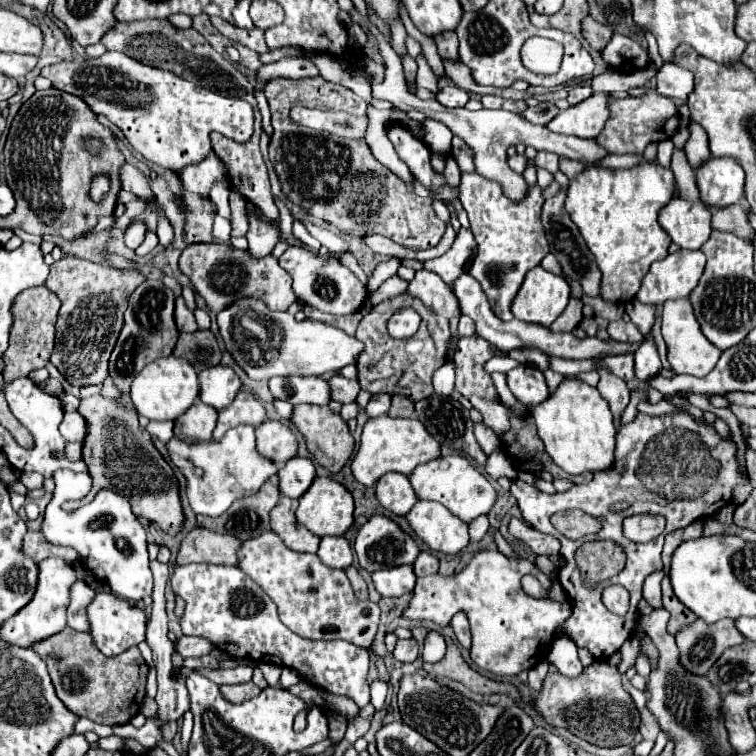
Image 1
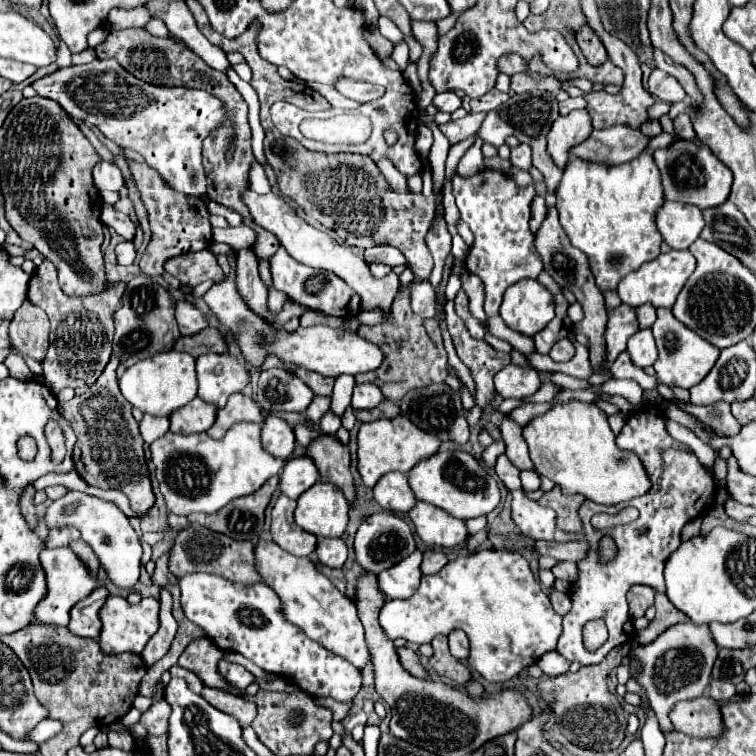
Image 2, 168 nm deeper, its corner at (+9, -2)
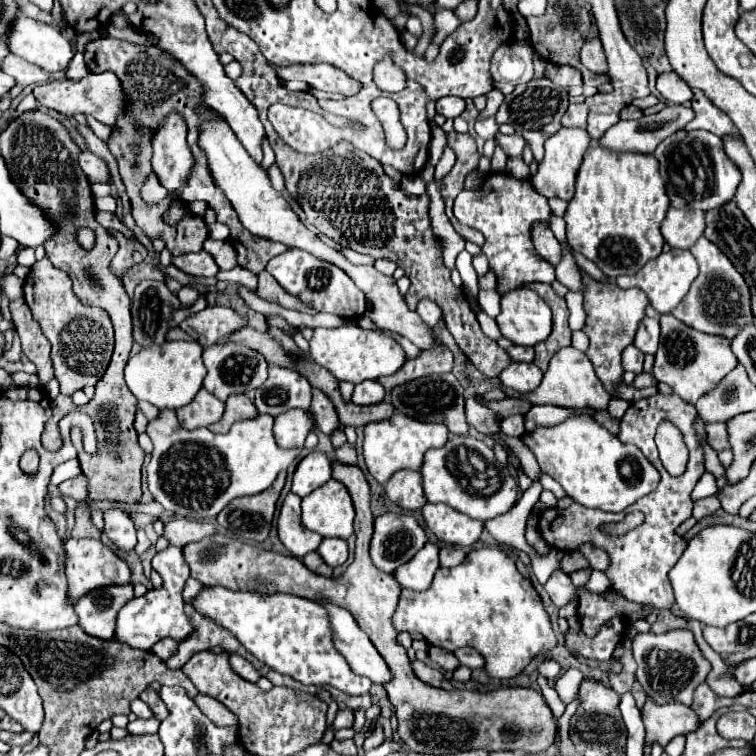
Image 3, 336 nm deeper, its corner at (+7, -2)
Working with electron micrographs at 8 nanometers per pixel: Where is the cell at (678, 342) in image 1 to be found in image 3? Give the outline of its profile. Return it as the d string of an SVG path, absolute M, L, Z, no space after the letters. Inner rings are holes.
M661 315L661 343L655 353L653 375L657 381L667 383L675 395L687 403L695 403L707 391L713 391L729 371L737 367L737 359L731 353L729 339L699 333L673 315Z

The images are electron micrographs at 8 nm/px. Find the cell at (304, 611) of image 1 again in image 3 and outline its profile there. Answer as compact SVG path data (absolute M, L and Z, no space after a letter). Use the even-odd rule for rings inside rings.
M325 601L321 605L327 609L327 613L331 617L335 647L343 653L349 667L357 675L369 677L373 683L379 683L379 685L389 683L391 671L389 671L385 659L373 647L369 637L363 631L359 631L359 625L351 617L351 613L343 611L337 605L325 603Z

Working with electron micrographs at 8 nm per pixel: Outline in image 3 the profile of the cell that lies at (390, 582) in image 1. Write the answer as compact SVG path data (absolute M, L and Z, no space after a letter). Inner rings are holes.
M427 543L409 563L399 567L393 575L403 589L425 591L431 585L437 569L439 569L439 547L435 543Z

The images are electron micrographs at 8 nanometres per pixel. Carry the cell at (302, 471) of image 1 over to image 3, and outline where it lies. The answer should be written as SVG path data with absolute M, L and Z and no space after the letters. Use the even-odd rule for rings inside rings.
M311 451L297 465L291 491L299 497L307 497L311 491L325 485L329 479L331 479L331 459L321 451Z

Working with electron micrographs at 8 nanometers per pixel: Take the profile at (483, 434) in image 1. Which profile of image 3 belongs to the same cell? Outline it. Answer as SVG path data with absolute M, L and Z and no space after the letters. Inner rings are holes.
M573 415L555 427L539 427L523 435L523 443L535 453L543 473L551 475L573 501L591 509L623 511L659 483L657 469L635 445L621 443L587 415Z

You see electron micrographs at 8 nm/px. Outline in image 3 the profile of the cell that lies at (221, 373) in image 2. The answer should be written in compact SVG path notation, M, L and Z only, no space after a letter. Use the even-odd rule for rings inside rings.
M219 343L219 345L211 345L203 351L203 361L207 367L207 375L205 375L205 389L209 393L213 393L215 397L219 397L221 401L225 401L231 393L247 393L251 389L257 389L265 379L267 379L267 361L263 355L259 355L259 351L249 349L245 345L239 343Z

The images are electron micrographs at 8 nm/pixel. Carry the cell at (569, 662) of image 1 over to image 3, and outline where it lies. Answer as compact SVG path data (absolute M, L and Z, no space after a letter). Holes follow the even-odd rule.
M549 659L549 661L539 663L537 671L539 671L539 675L543 675L543 677L547 677L547 679L555 679L555 677L559 675L559 671L561 671L561 665L559 665L557 661Z

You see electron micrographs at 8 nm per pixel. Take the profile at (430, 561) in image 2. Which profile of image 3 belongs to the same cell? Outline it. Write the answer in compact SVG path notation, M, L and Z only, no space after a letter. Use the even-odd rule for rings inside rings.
M441 547L439 557L441 557L441 567L457 567L465 559L463 549L459 547Z

